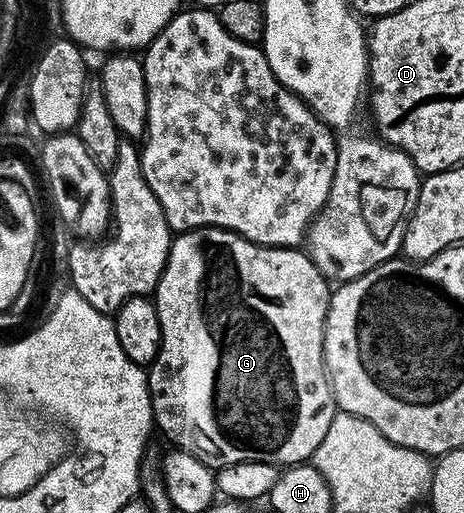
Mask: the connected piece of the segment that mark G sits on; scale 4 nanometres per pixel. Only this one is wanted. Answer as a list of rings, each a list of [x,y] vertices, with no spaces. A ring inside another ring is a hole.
[[[208,227],[180,232],[171,242],[164,273],[153,292],[163,340],[157,355],[159,377],[171,385],[171,393],[163,393],[163,397],[171,397],[171,401],[167,401],[167,409],[163,409],[163,422],[158,428],[167,432],[169,440],[175,441],[171,443],[212,467],[246,461],[260,461],[280,467],[304,464],[314,455],[317,447],[321,447],[321,439],[325,439],[325,431],[329,431],[329,423],[333,423],[337,412],[335,396],[331,394],[331,382],[327,379],[327,367],[323,363],[323,332],[332,292],[327,278],[302,248],[258,245],[228,229]]]

